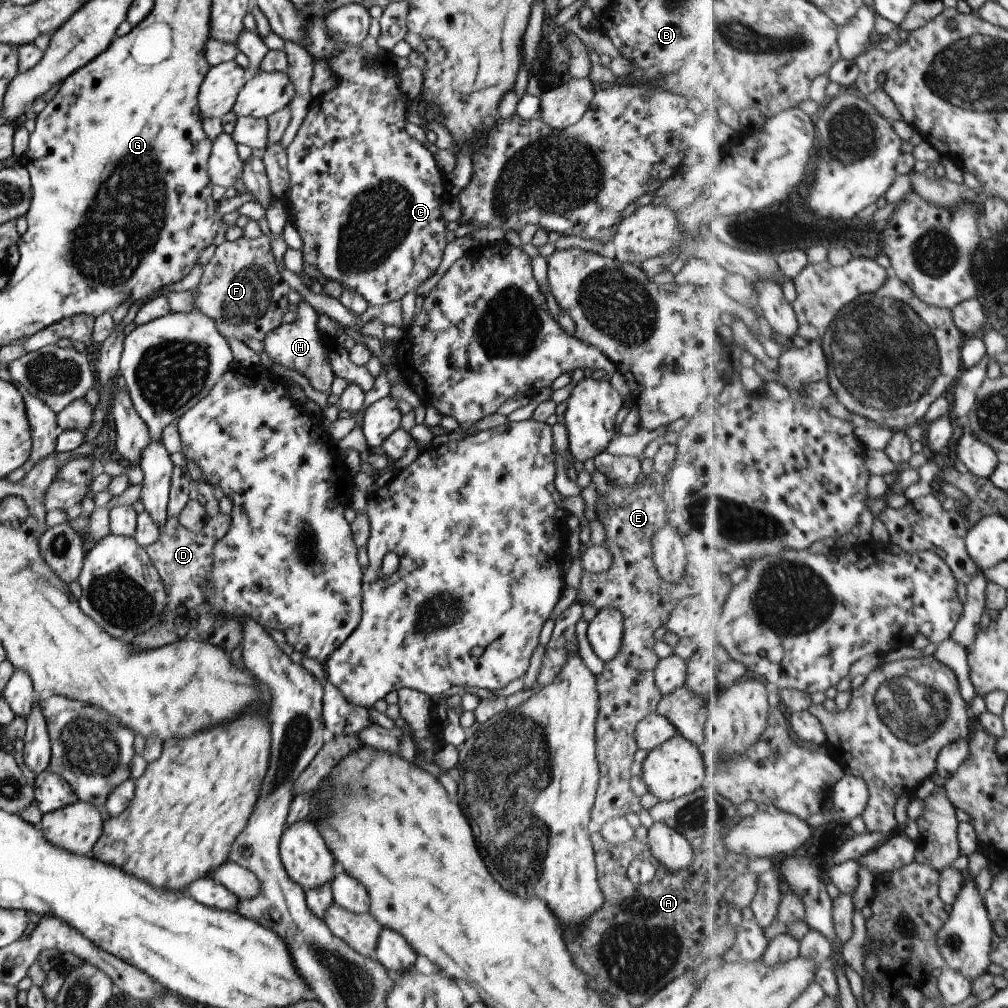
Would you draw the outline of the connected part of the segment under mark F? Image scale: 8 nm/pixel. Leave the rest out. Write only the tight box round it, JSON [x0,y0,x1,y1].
[193,235,289,341]

